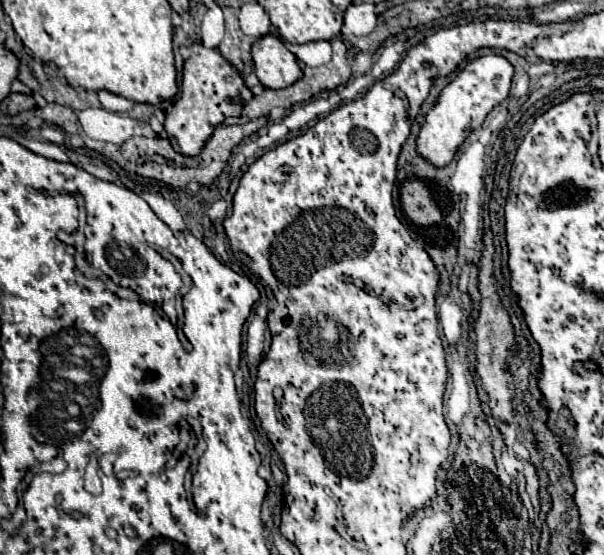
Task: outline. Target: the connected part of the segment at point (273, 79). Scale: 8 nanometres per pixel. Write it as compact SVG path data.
M275 35L259 37L251 53L255 73L259 81L269 89L285 89L303 75L297 57L291 51L287 51L283 41Z

